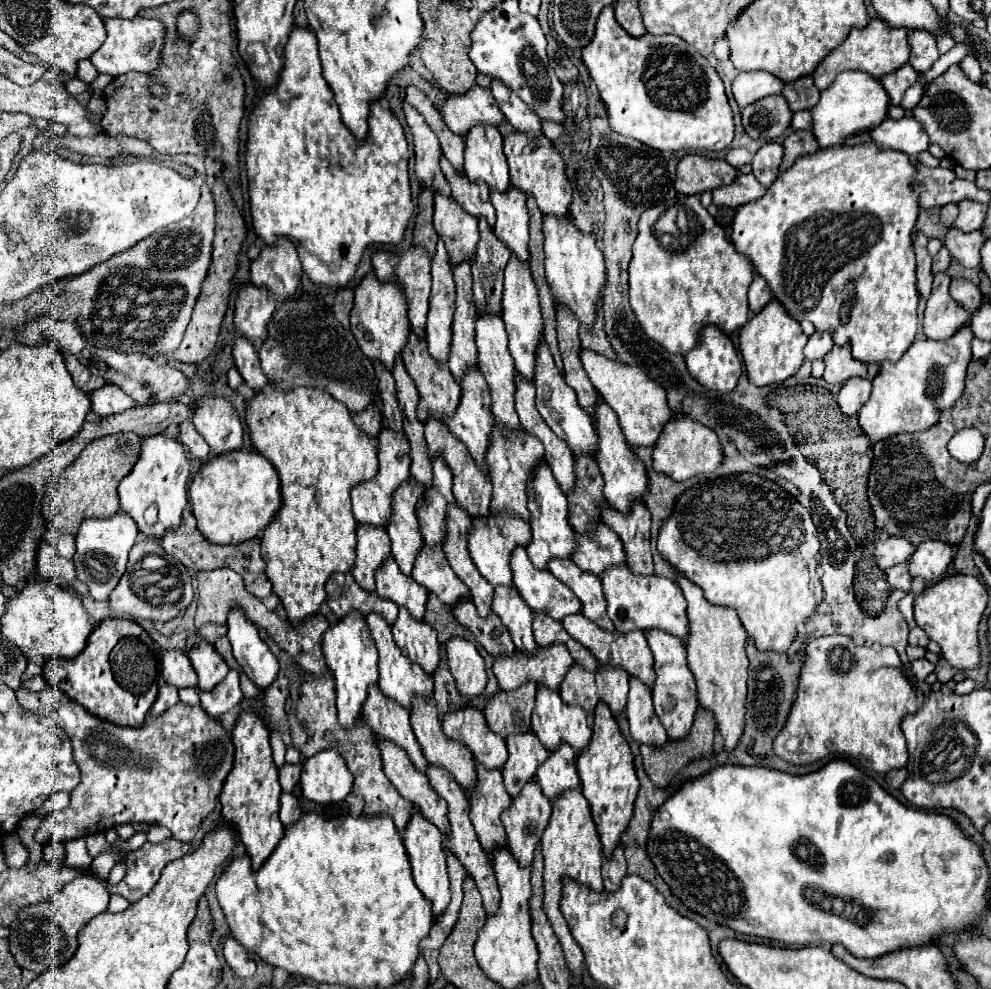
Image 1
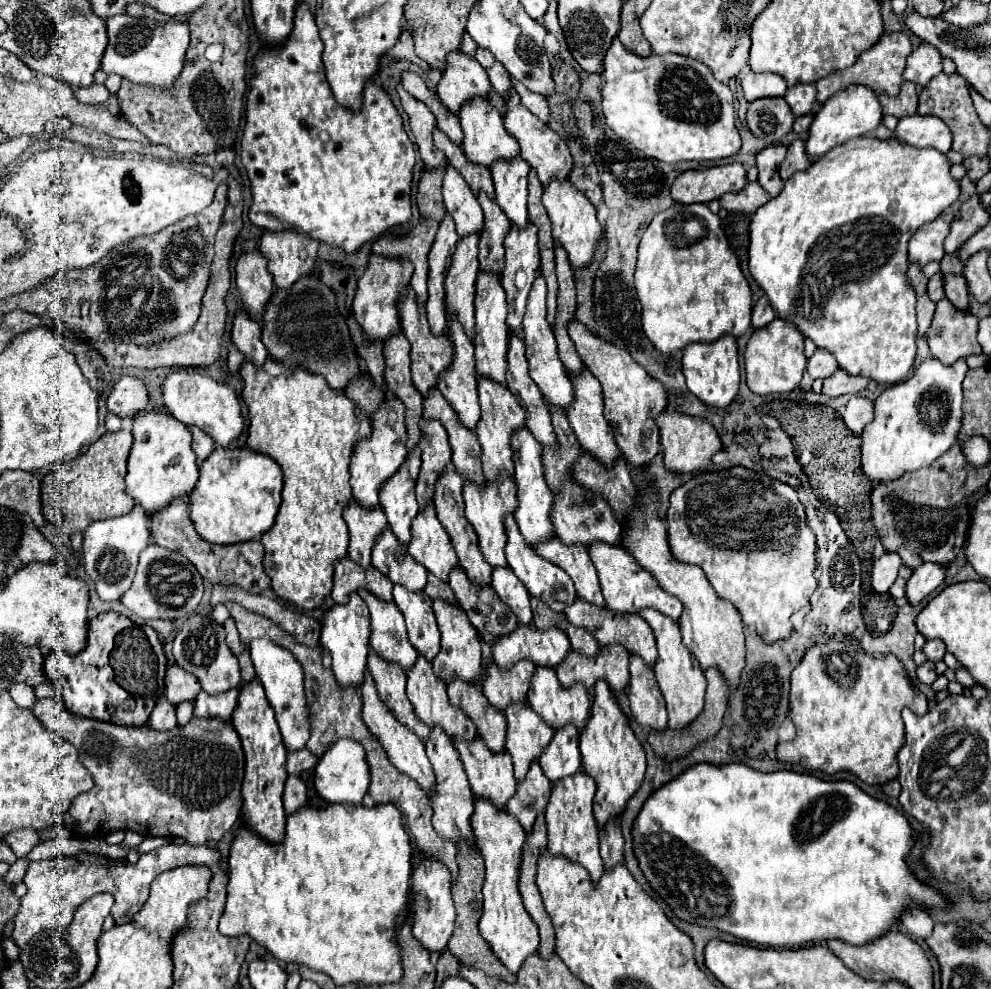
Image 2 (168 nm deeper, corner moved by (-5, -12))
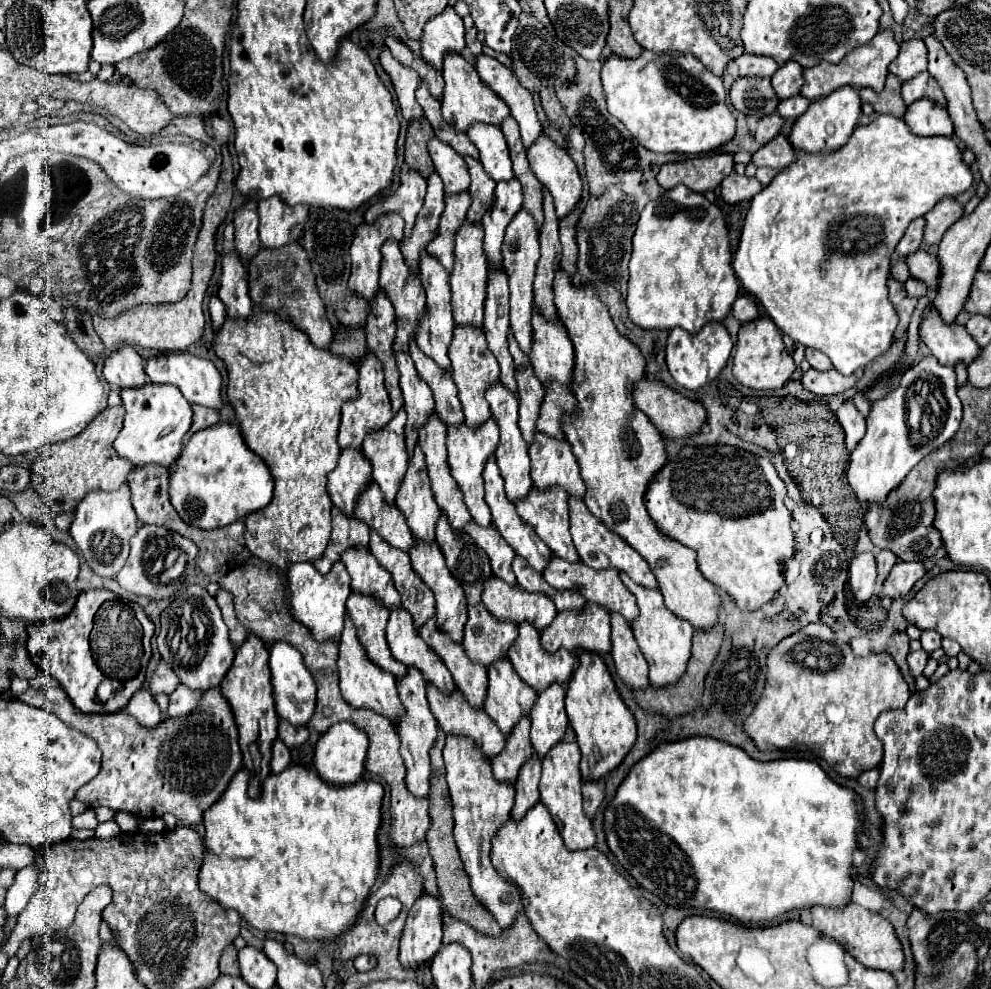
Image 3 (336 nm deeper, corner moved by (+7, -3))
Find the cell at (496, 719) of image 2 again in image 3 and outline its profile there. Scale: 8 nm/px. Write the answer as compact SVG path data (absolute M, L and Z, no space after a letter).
M430 619L426 625L420 627L420 637L448 667L458 691L464 695L468 705L474 709L482 709L484 695L488 691L486 669L478 663L470 663L462 645L454 643L448 635L440 633L434 625L434 619Z

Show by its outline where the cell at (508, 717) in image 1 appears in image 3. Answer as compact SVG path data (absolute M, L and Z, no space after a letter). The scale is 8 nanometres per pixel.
M482 603L468 607L462 647L472 663L490 667L494 661L504 659L516 635L518 629L512 623L498 623Z

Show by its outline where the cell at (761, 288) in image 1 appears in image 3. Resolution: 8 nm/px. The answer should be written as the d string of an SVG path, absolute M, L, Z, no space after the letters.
M738 297L734 301L734 305L732 305L732 315L738 321L748 323L748 321L752 321L752 319L758 317L758 305L752 299L748 299L748 297Z

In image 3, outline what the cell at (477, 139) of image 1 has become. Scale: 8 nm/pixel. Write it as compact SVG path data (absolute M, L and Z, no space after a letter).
M446 55L442 73L446 83L444 97L442 97L442 115L444 115L444 121L456 131L466 133L474 123L500 127L500 123L510 115L506 103L480 81L476 69L468 61L464 61L462 55Z

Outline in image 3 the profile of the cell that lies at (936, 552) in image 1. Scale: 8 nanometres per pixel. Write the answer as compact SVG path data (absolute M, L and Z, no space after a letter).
M898 561L888 579L884 581L884 591L882 595L888 595L890 599L900 599L906 597L908 591L914 587L914 583L918 579L922 579L926 573L922 563L906 563L906 561Z

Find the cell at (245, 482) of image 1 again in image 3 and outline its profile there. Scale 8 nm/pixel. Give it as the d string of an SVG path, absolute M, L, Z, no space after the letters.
M222 423L194 433L170 473L170 503L180 519L198 529L226 527L264 509L274 491L268 465L246 447L238 425Z

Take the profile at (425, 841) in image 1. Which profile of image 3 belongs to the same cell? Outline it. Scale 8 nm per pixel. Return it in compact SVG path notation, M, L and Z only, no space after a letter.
M424 891L408 919L400 939L400 963L404 967L420 967L430 961L442 945L442 907L440 899Z

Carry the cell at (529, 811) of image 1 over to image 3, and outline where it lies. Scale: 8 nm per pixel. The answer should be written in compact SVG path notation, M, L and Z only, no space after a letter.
M530 717L520 719L520 723L510 733L504 751L492 759L492 771L496 775L496 781L514 785L516 775L520 775L520 767L532 759L534 749L530 745Z

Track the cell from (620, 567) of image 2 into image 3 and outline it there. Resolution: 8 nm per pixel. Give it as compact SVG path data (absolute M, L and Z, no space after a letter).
M572 499L568 501L570 505L570 535L574 539L574 547L582 559L584 565L592 567L592 569L608 569L608 567L614 567L618 573L626 573L632 581L640 583L642 587L648 587L648 589L658 589L658 583L656 583L656 577L654 573L650 571L648 563L644 559L640 559L640 555L630 549L618 535L614 535L612 531L608 531L590 511L588 507L578 501L578 499Z

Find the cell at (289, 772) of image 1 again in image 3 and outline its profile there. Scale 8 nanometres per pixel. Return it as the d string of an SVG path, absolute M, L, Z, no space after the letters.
M280 721L278 725L278 737L282 743L286 743L288 749L296 749L308 741L308 729L306 727L294 727L288 721Z

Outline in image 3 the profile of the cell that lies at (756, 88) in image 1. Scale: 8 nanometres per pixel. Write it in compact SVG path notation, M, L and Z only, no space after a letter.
M740 55L736 59L736 65L740 67L740 77L772 77L778 71L778 65L770 57L760 55Z

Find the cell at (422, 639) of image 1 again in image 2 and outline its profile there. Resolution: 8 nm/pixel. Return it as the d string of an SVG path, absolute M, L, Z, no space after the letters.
M394 584L394 602L406 618L408 638L422 656L432 660L440 652L440 630L432 612L432 600L424 590L416 592L402 584Z

